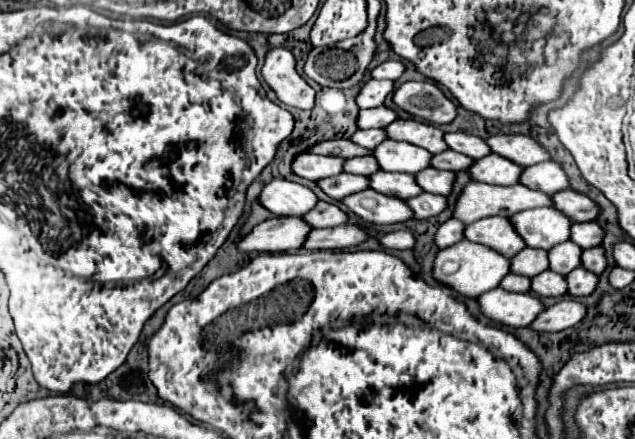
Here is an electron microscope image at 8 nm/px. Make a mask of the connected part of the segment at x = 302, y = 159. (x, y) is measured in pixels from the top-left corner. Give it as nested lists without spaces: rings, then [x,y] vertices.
[[[299,154],[293,164],[291,170],[307,180],[321,180],[321,178],[329,178],[335,176],[339,172],[343,172],[343,158],[337,156],[317,156],[317,154]]]

